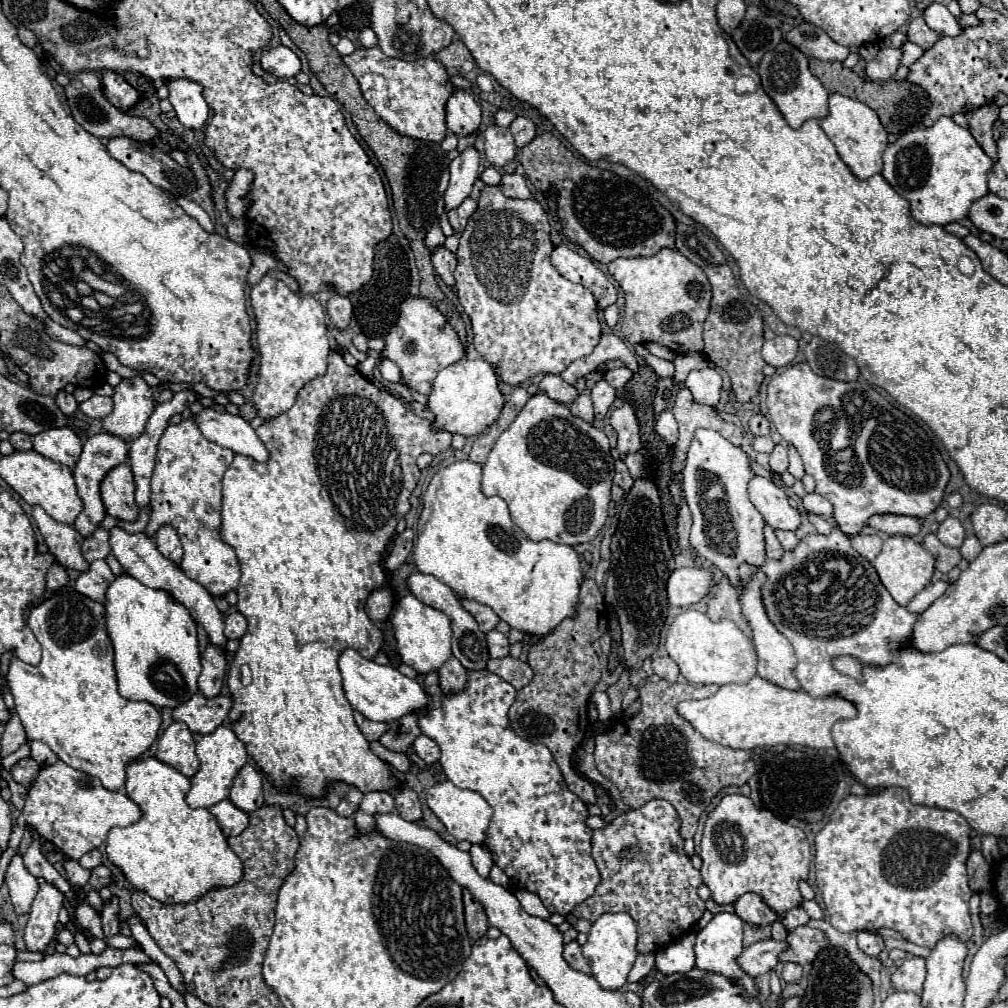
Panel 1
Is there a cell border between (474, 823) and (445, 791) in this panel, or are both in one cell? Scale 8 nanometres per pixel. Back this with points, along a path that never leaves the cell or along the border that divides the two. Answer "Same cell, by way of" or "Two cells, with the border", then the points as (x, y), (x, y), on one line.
Same cell, by way of (447, 806)

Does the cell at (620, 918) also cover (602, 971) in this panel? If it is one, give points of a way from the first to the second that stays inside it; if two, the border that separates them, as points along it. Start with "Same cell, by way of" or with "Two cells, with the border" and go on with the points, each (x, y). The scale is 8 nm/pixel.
Same cell, by way of (610, 931)

